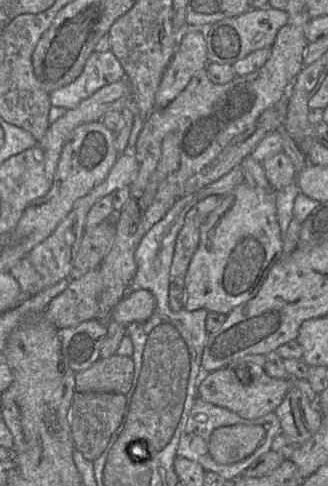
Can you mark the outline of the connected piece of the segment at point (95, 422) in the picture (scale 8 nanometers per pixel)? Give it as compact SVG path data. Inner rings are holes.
M75 391L69 411L69 424L75 448L87 460L93 462L105 451L112 434L122 423L125 409L126 397L123 394Z

